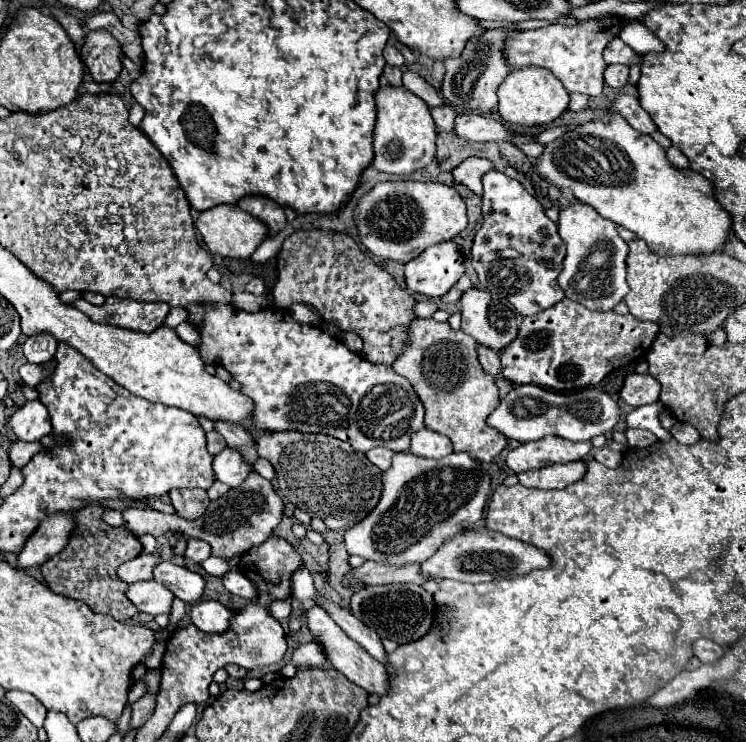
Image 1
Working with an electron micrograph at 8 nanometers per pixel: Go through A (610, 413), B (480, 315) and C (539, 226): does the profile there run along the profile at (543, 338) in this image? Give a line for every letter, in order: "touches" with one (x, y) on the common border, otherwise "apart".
A: touches (554, 389)
B: touches (516, 336)
C: touches (543, 310)

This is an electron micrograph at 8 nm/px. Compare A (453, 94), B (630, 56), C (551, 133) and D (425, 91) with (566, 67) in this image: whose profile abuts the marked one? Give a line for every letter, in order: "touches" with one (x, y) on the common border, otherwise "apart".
A: touches (504, 47)
B: touches (605, 48)
C: apart
D: apart

